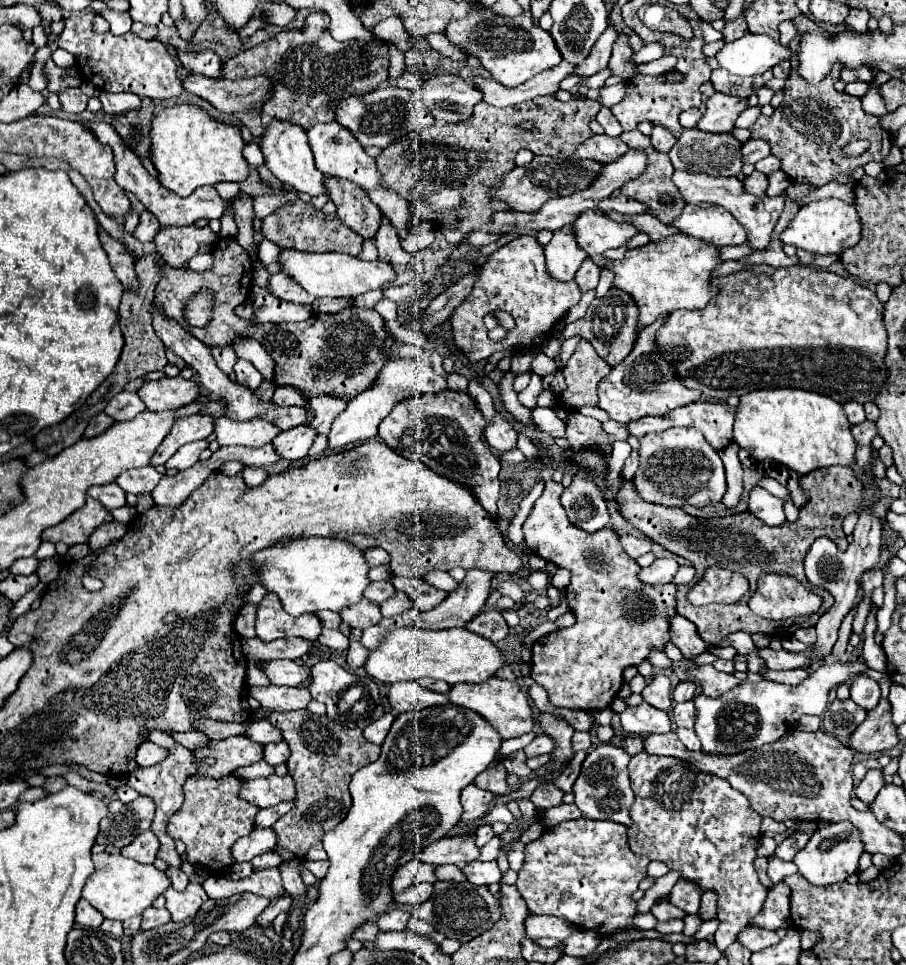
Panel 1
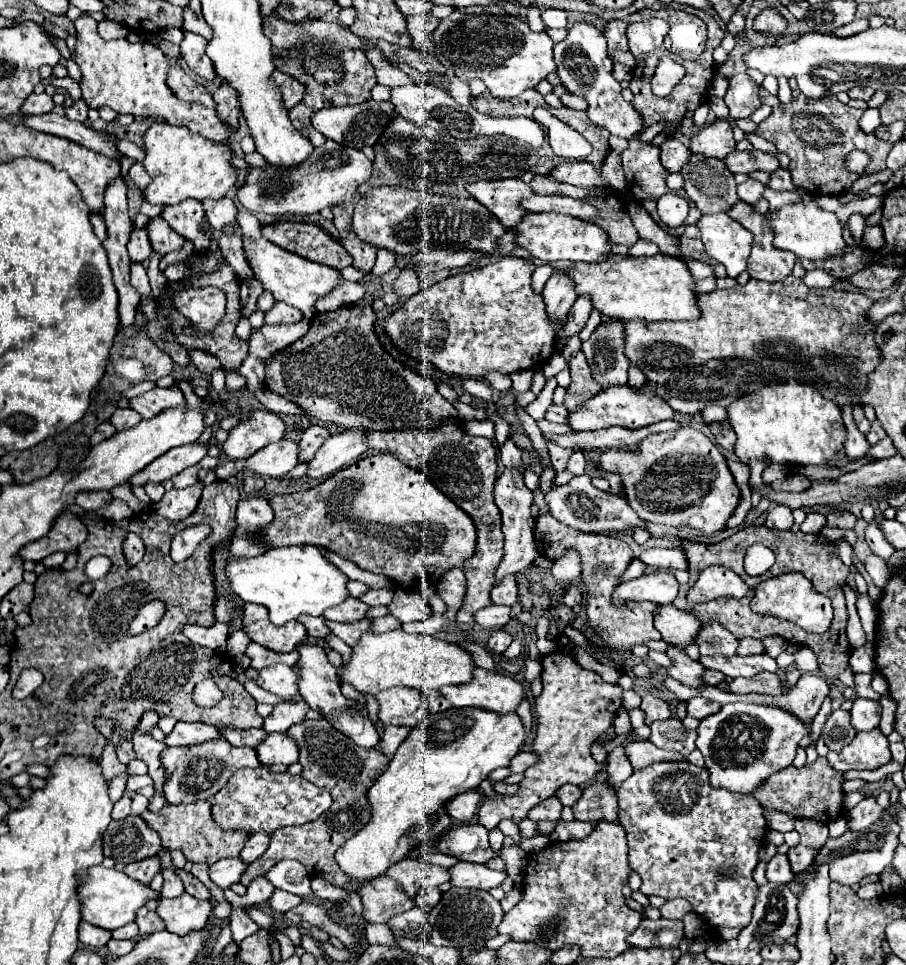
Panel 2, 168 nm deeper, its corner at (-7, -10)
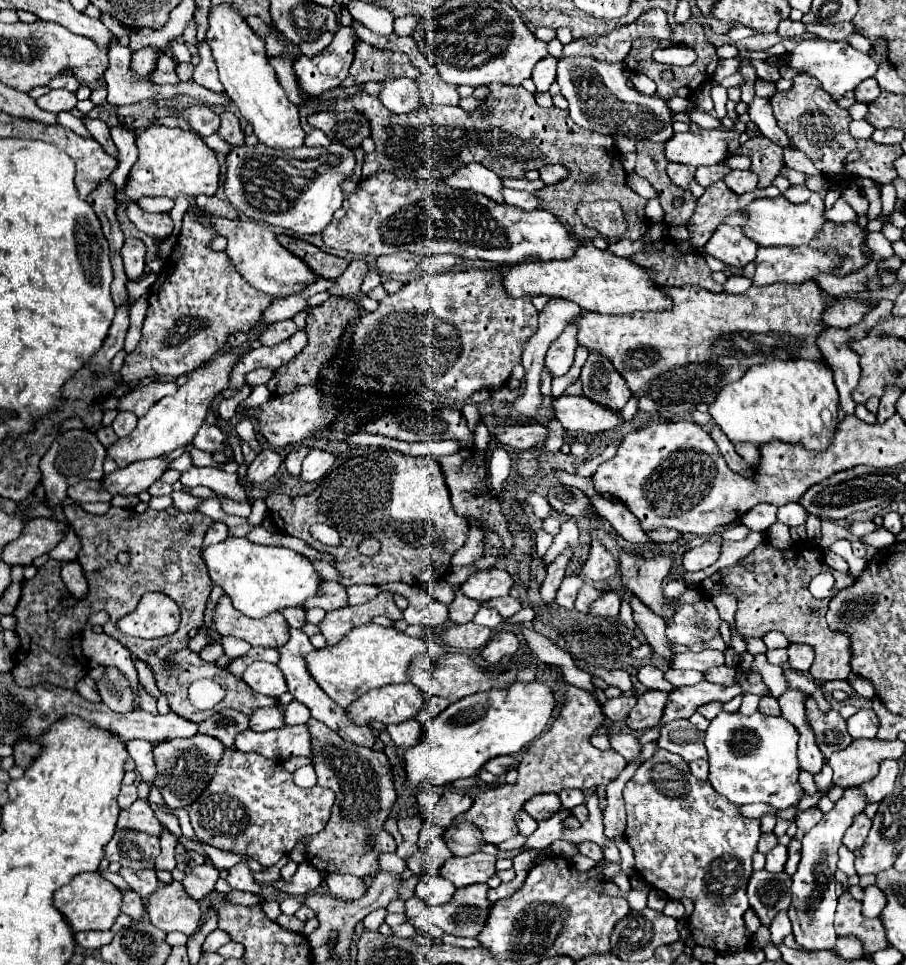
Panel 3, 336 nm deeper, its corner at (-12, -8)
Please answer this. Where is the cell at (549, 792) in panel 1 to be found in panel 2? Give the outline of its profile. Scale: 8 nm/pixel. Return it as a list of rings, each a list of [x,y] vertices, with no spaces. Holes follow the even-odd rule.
[[[552,796],[550,800],[544,800],[544,802],[536,804],[528,812],[528,818],[530,820],[536,820],[536,822],[540,822],[540,820],[554,820],[554,822],[558,822],[560,820],[560,812],[562,812],[560,800],[556,796]]]

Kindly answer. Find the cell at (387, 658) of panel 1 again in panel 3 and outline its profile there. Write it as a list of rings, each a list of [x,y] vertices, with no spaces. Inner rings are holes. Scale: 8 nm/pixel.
[[[371,622],[367,626],[357,626],[355,630],[351,630],[337,646],[321,648],[307,654],[305,660],[311,676],[327,692],[327,696],[333,698],[339,706],[349,706],[369,690],[387,684],[409,682],[409,666],[413,664],[413,658],[419,658],[419,654],[441,658],[447,652],[449,648],[445,644],[435,644],[427,638],[413,638],[403,634],[401,630],[383,628]]]

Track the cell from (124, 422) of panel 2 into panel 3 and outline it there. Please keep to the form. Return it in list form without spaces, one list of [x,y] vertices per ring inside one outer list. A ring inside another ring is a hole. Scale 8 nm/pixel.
[[[119,412],[111,426],[113,426],[113,430],[117,432],[117,436],[119,436],[119,438],[123,438],[123,436],[127,436],[127,434],[131,434],[131,432],[135,430],[137,420],[139,420],[139,418],[137,418],[137,416],[133,416],[131,412]]]

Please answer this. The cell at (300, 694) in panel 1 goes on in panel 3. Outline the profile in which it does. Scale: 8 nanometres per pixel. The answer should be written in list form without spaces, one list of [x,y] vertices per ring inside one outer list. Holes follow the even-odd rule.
[[[279,706],[255,710],[255,714],[251,716],[251,730],[255,730],[255,732],[277,730],[281,726],[285,726],[285,714]]]

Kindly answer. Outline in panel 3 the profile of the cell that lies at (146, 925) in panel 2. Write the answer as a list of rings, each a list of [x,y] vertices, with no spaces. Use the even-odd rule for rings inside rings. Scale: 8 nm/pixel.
[[[123,890],[123,914],[131,916],[133,920],[141,920],[145,914],[145,902],[141,896],[137,896],[133,890]]]

